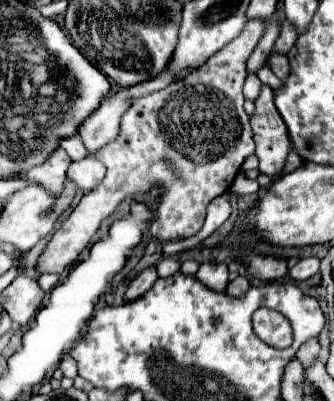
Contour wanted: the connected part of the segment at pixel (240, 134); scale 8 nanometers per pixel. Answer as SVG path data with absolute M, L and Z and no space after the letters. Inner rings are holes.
M262 19L248 21L244 31L230 41L226 49L220 49L202 65L200 73L192 71L182 81L132 101L128 113L122 115L118 137L96 153L96 159L108 169L104 181L82 197L70 217L52 235L34 265L40 275L60 275L78 259L82 249L90 245L102 221L110 217L126 197L150 193L154 187L160 187L160 195L156 195L158 209L150 223L152 237L164 241L176 237L184 239L202 229L206 205L228 191L244 159L254 153L250 121L242 107L242 85L246 79L246 61L258 37L262 37L262 25ZM166 159L172 161L172 171L166 169Z

